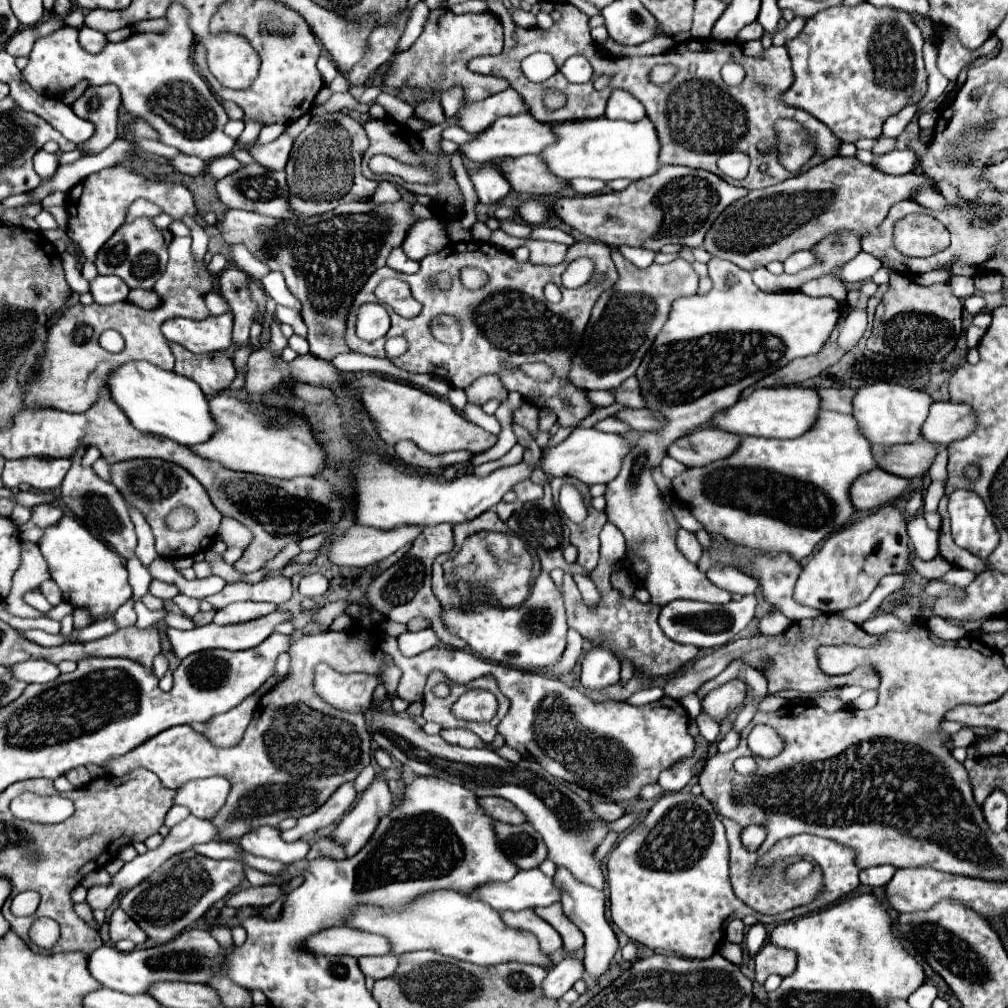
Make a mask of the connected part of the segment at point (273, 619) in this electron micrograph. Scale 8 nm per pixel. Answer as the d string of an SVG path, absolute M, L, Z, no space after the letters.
M272 612L268 616L262 616L260 620L248 620L244 624L228 624L228 626L218 626L214 622L206 624L206 626L198 626L194 630L176 630L176 628L168 628L168 638L172 642L172 648L174 648L174 654L182 660L186 658L188 654L194 654L194 652L200 652L200 650L209 650L215 648L223 648L232 651L246 650L258 646L260 642L264 642L272 632L274 632L274 626L288 620L288 614L284 612Z

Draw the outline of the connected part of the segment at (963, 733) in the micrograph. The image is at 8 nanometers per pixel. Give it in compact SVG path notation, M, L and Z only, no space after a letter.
M960 728L956 734L950 736L950 750L958 748L958 746L970 746L974 742L974 730L972 728Z

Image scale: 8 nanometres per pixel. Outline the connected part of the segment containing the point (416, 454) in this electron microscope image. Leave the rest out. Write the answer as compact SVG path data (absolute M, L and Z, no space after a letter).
M402 440L400 444L396 444L394 452L402 462L416 468L426 468L426 470L440 470L446 466L470 460L468 452L446 452L444 456L432 456L422 448L416 448L416 444L412 444L410 440Z

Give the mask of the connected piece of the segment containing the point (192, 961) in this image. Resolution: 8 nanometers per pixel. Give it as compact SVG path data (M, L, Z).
M192 928L184 930L174 940L132 952L120 952L114 946L100 946L92 956L88 956L88 970L94 980L102 986L126 992L126 994L142 994L148 990L152 982L160 980L180 980L180 982L200 982L206 984L212 974L222 970L224 950L218 948L216 940L208 934L208 930Z

